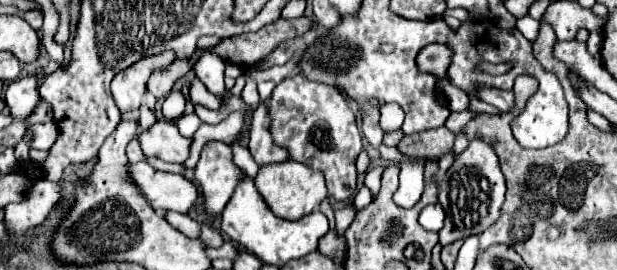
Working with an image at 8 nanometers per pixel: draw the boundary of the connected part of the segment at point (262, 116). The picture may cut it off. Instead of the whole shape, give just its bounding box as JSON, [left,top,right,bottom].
[248,104,290,164]

